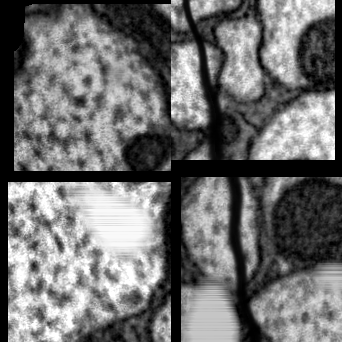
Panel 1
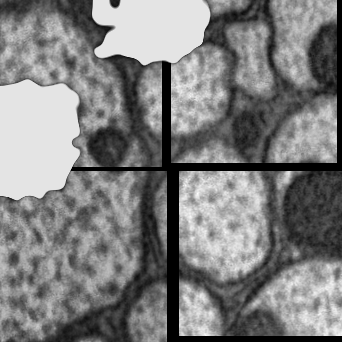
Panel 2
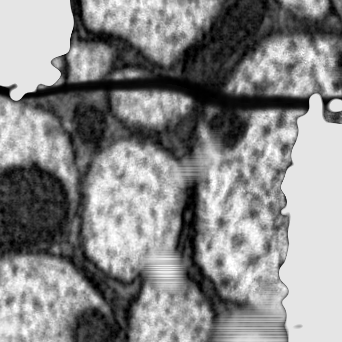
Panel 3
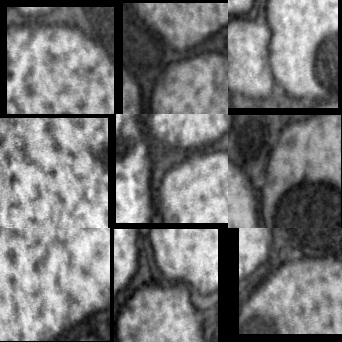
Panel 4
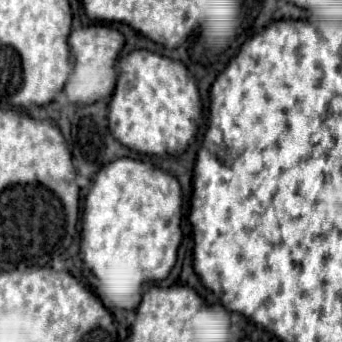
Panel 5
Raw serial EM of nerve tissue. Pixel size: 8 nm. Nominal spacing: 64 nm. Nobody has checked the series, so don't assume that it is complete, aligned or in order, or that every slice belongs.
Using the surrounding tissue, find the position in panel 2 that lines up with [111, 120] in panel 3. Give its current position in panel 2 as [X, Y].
[227, 127]

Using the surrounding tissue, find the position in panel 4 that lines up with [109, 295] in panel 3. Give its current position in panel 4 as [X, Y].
[243, 297]

